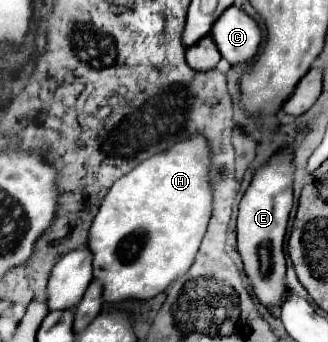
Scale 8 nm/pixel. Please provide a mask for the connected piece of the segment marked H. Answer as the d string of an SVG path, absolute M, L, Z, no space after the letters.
M201 133L173 143L169 149L155 153L117 179L105 195L99 213L89 231L89 249L93 251L93 277L103 283L103 299L119 303L125 299L151 299L187 271L195 259L199 243L207 231L213 211L211 185L211 149Z

